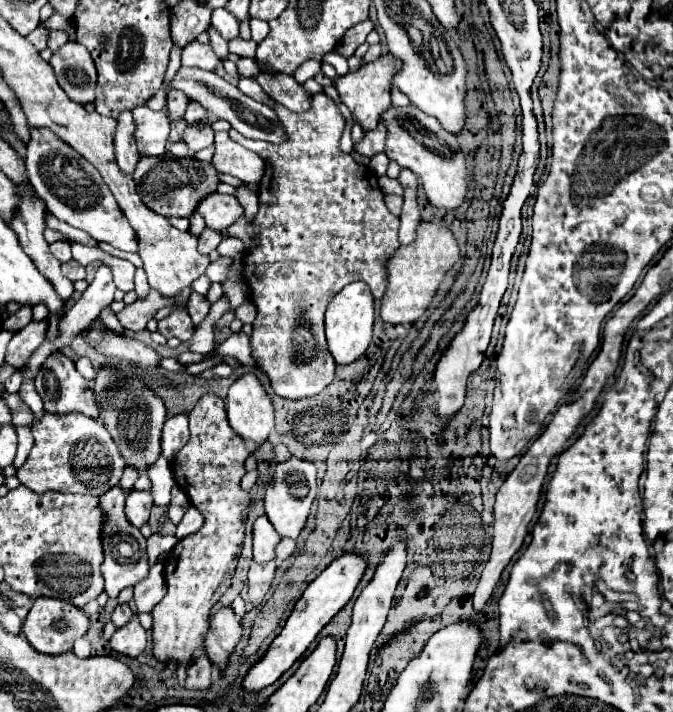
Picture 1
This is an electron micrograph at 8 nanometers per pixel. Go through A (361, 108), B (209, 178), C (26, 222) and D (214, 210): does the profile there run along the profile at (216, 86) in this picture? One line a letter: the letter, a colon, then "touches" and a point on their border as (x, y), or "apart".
A: apart
B: apart
C: apart
D: apart

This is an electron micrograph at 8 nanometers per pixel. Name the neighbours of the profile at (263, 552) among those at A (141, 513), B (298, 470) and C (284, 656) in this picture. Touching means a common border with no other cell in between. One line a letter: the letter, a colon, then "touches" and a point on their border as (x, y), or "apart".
A: apart
B: touches (272, 526)
C: apart

